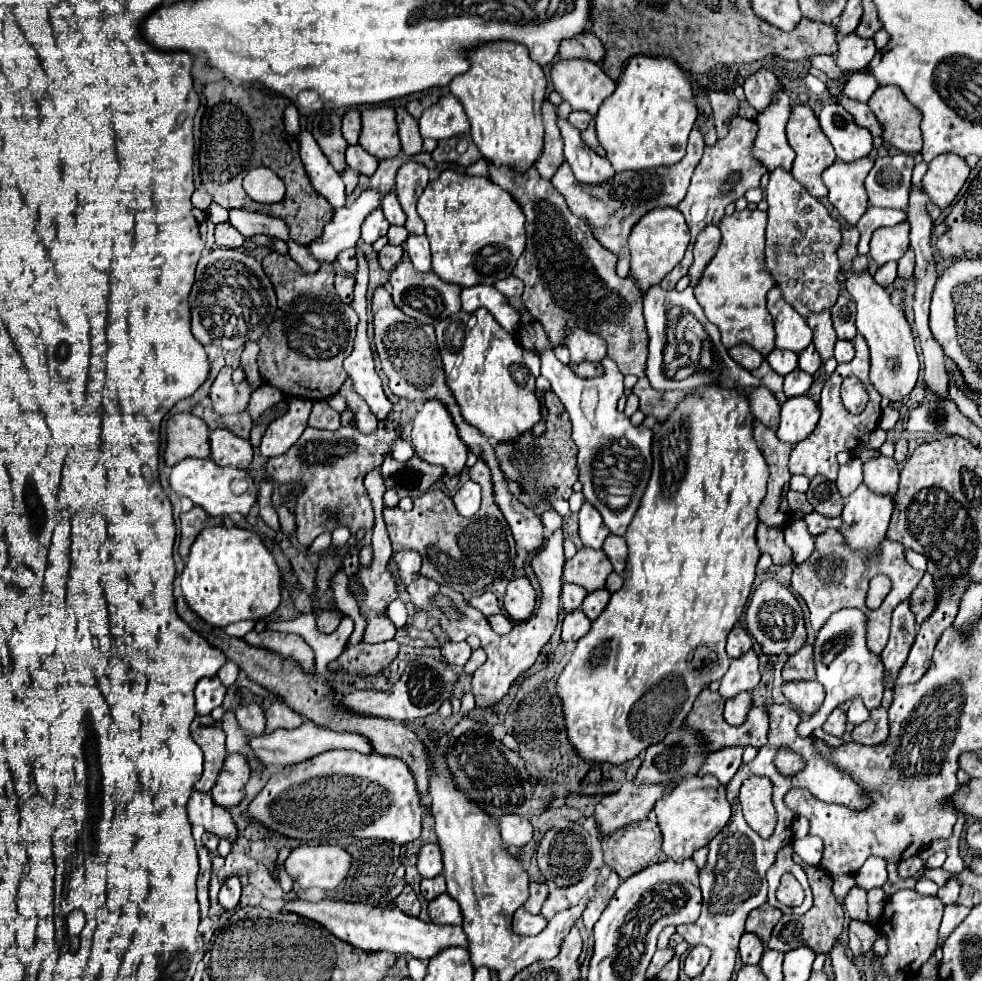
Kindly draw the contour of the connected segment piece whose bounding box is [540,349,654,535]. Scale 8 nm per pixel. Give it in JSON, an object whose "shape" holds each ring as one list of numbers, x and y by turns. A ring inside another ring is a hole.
{"shape":[[554,349,540,353,540,361,542,375,550,381,552,391,558,395,572,421,572,439,578,447,578,471,580,481,584,483,584,497,600,511,604,525,610,529,610,533,624,535,634,513,640,507,640,499,652,473,654,431,646,427,634,427,626,415,618,413,616,405,618,399,624,395,624,375,618,371,612,359,602,359,604,375,594,379,580,379,578,375,574,375,570,365,564,365,556,359],[622,439,628,445,618,445,618,451,614,451,614,443],[638,485,640,497,638,501,634,501,634,497,638,495]]}

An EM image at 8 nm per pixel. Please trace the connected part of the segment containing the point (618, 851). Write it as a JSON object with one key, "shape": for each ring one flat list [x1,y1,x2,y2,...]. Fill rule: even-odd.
{"shape":[[654,821,636,823,622,829,614,839,612,853,608,853,608,857,612,855,610,867,620,877,630,877,654,863,666,861,664,859,666,855,660,849,662,837,656,837,656,835,660,835,660,829]]}

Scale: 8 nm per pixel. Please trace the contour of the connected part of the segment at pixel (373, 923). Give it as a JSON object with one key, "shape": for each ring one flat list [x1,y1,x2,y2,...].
{"shape":[[294,899,288,901,284,911,298,913,302,917,308,917,322,927,326,927,330,933,334,933,338,939,356,945,362,951,390,951,396,955,408,955,420,961,428,961,436,953,448,947,468,947,468,939,460,925,436,925,426,923,418,917,410,917,402,913,400,909,388,909,388,907,372,907,362,903,346,903,336,899,322,899,318,903]]}

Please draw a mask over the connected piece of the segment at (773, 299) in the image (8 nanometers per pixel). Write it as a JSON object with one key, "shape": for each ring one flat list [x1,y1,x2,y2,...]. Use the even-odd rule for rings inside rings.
{"shape":[[774,287,768,293,768,311,774,317,776,325,776,347,802,353,812,343,812,331,782,297,780,289]]}

